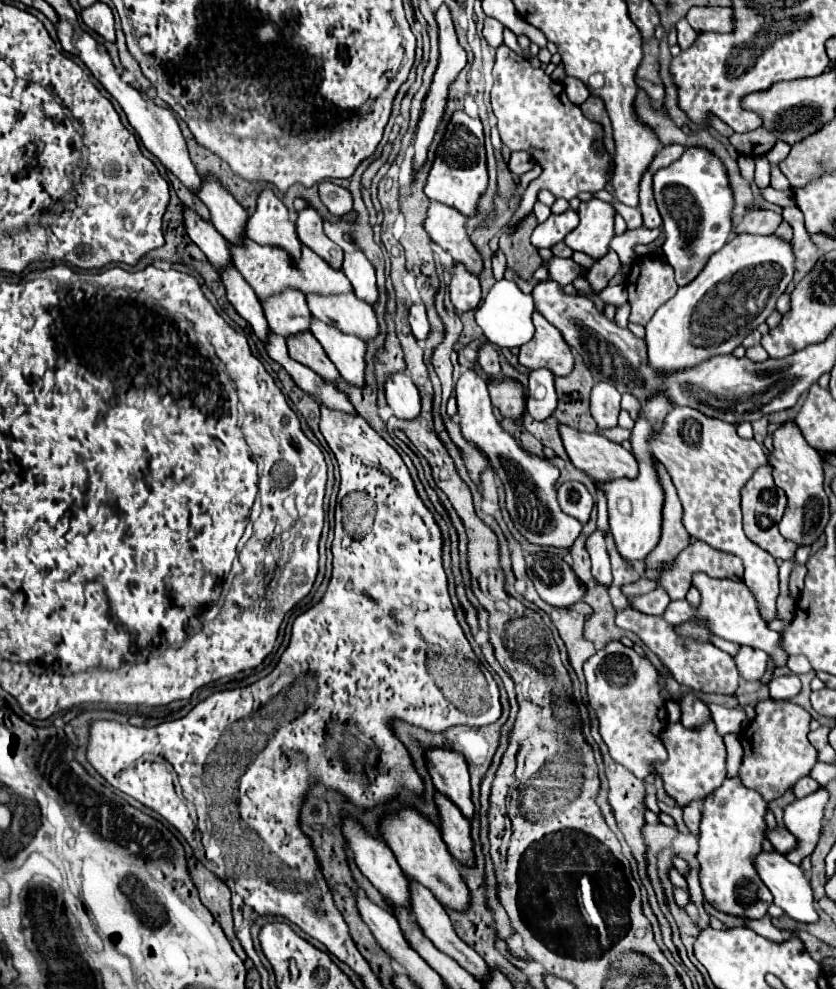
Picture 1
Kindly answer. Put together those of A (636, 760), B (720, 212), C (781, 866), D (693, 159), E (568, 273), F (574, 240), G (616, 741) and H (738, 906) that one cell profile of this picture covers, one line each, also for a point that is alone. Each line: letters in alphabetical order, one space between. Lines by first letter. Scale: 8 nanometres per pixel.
A G
B D
C
E
F
H

